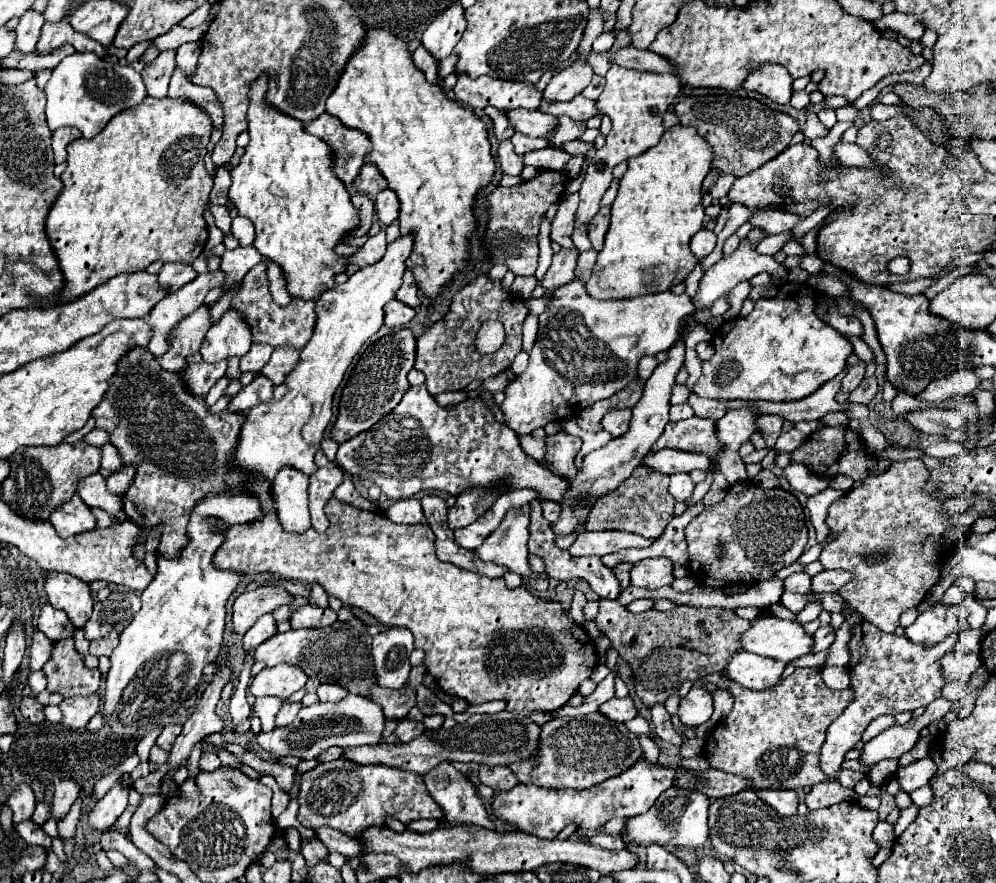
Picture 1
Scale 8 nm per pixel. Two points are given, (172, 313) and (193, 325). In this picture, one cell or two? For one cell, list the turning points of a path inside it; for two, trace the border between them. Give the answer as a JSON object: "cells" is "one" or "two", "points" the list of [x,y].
{"cells":"two","points":[[158,359],[164,356],[170,349],[173,331],[175,331],[176,326],[184,318],[191,316],[200,306],[205,305]]}

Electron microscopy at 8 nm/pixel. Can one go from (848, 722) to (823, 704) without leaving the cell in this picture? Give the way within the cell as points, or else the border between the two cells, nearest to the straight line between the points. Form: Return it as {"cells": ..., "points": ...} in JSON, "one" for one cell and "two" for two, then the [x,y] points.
{"cells":"two","points":[[821,751],[826,741],[828,728],[838,716],[844,713],[844,710],[852,703],[852,700],[855,700],[855,692],[849,687]]}

